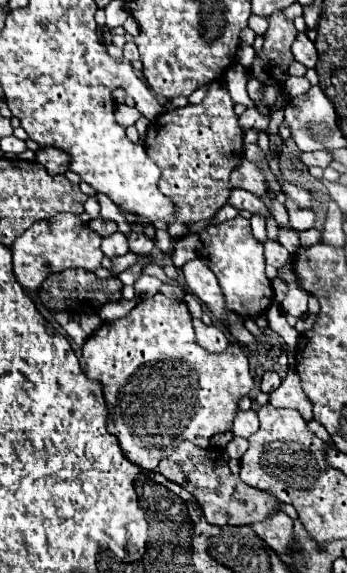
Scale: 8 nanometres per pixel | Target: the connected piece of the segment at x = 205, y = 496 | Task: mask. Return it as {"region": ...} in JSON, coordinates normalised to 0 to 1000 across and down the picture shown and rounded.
{"region":[[[524,773],[484,801],[467,801],[455,818],[484,839],[513,843],[536,857],[559,864],[576,888],[588,892],[588,902],[605,916],[726,916],[767,909],[784,895],[807,892],[807,878],[790,864],[749,857],[738,850],[709,846],[686,829],[669,829],[657,818],[651,801],[634,794],[634,787],[617,784],[576,784],[565,777]]]}

